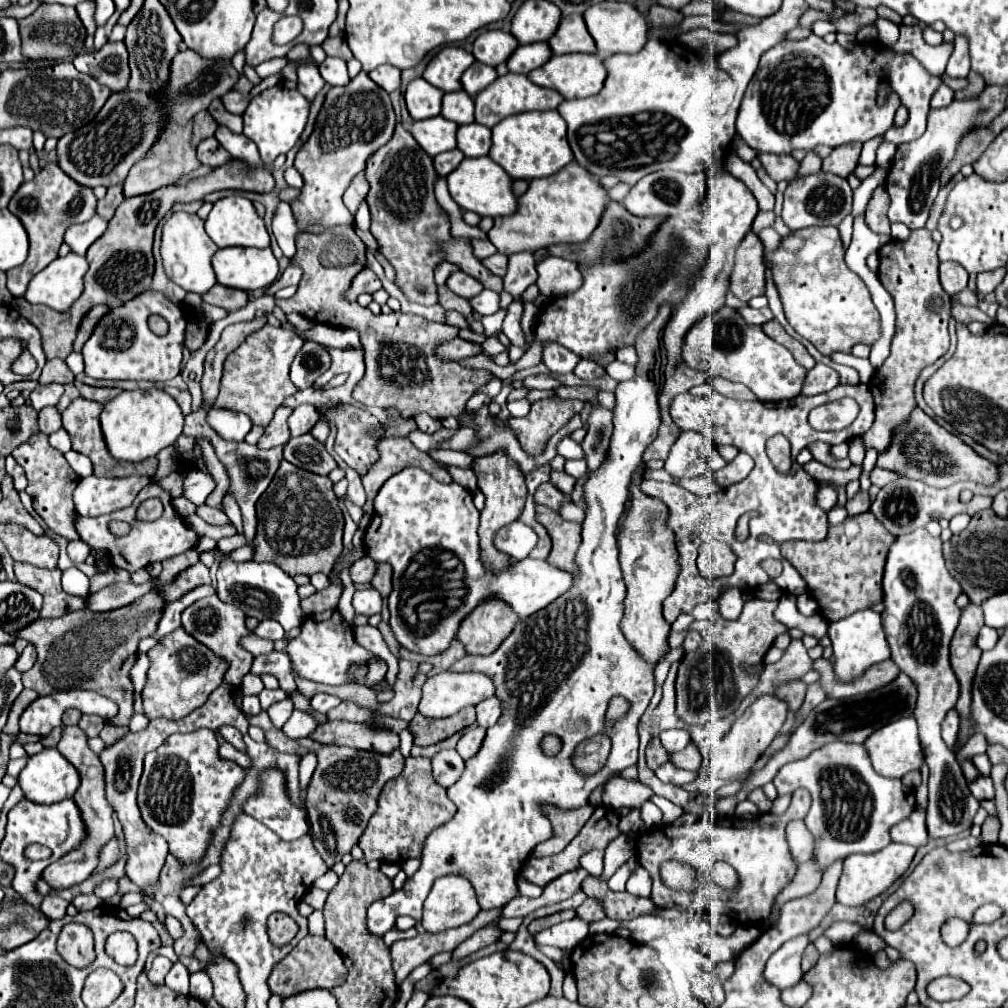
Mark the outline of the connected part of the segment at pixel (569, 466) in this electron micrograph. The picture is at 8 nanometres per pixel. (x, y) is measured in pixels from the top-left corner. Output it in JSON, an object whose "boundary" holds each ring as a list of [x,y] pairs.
{"boundary":[[[570,460],[570,462],[566,462],[566,468],[564,468],[570,476],[574,476],[574,478],[582,478],[582,476],[586,476],[586,472],[588,472],[588,466],[586,466],[586,462],[584,460]]]}

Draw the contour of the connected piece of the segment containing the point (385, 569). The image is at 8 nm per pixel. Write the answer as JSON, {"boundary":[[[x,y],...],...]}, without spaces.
{"boundary":[[[378,564],[378,572],[372,578],[372,588],[376,588],[382,598],[388,598],[392,590],[392,568],[388,564]]]}

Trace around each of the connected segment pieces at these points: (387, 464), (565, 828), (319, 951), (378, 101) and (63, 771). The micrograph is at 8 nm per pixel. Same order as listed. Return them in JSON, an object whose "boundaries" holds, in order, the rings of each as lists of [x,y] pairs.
{"boundaries":[[[[384,438],[378,442],[378,462],[374,462],[374,466],[362,476],[368,500],[376,498],[378,490],[390,476],[408,466],[418,466],[444,484],[452,482],[450,474],[430,454],[420,452],[408,438]]],[[[586,804],[582,808],[576,810],[558,810],[558,808],[550,808],[544,806],[550,822],[552,822],[552,838],[540,842],[534,848],[534,856],[548,856],[554,852],[560,852],[566,848],[566,844],[582,830],[582,826],[588,822],[588,818],[594,812],[592,804]]],[[[308,934],[306,938],[302,938],[302,940],[298,942],[298,946],[272,970],[272,974],[270,974],[270,978],[268,978],[268,984],[270,984],[272,994],[280,994],[280,996],[288,998],[288,996],[296,994],[296,992],[304,992],[304,990],[312,990],[312,988],[325,988],[330,990],[341,985],[340,983],[343,980],[344,982],[346,981],[348,971],[341,956],[335,951],[337,950],[332,943],[326,938],[322,938],[322,936],[312,936],[312,934]]],[[[360,72],[356,78],[352,78],[348,86],[332,88],[326,94],[314,132],[294,160],[296,170],[304,178],[298,200],[290,204],[300,228],[306,228],[310,224],[344,224],[354,228],[354,216],[344,206],[342,194],[346,192],[346,186],[350,186],[354,176],[366,168],[368,156],[392,138],[394,126],[396,114],[388,92],[374,84],[366,72]]],[[[46,748],[30,756],[18,776],[24,796],[36,804],[54,804],[72,798],[78,790],[78,782],[80,774],[56,748]]]]}

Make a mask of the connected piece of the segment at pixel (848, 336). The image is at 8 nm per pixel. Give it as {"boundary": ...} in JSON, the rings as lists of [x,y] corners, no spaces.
{"boundary":[[[824,226],[824,228],[804,228],[788,238],[782,240],[780,248],[770,256],[774,262],[774,284],[780,292],[780,300],[784,304],[786,318],[790,326],[810,340],[816,350],[824,356],[830,356],[832,352],[850,352],[854,344],[872,344],[880,336],[880,326],[878,326],[878,312],[872,304],[870,292],[864,284],[864,280],[852,272],[846,262],[844,262],[844,246],[840,240],[840,234],[834,226]]]}

